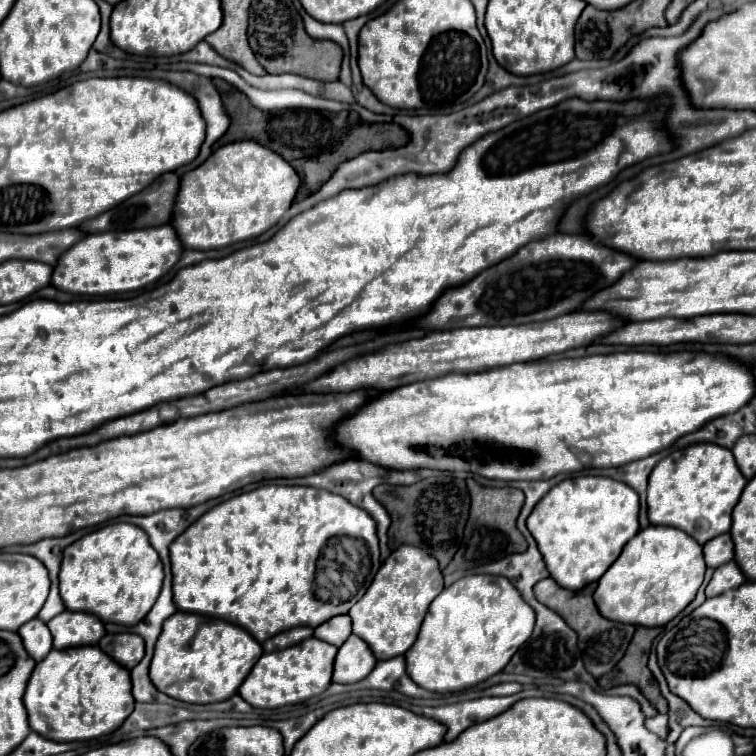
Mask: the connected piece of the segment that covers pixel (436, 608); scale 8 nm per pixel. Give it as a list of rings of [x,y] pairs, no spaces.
[[[474,574],[444,588],[430,604],[418,640],[404,654],[410,678],[430,692],[456,692],[498,674],[530,638],[534,610],[502,576]]]

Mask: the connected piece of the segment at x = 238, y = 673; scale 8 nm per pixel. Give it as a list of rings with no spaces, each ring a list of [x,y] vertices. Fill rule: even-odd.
[[[176,612],[164,622],[162,636],[156,642],[154,658],[150,664],[152,684],[182,702],[190,704],[212,704],[234,696],[264,654],[260,642],[256,642],[244,628],[226,620]]]

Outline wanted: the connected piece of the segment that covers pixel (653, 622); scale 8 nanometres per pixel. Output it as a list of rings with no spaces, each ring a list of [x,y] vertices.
[[[648,526],[640,530],[622,550],[618,560],[606,570],[600,578],[598,588],[594,592],[596,606],[602,616],[608,620],[622,620],[634,626],[666,626],[676,614],[680,614],[696,596],[702,586],[706,572],[706,562],[702,556],[702,546],[686,536],[686,532],[672,526]]]

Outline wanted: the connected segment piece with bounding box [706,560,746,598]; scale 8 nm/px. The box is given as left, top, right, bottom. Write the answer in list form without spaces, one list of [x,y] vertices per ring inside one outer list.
[[[734,560],[722,564],[720,568],[716,568],[710,584],[706,586],[706,596],[712,598],[712,596],[718,596],[726,590],[732,590],[732,588],[738,588],[740,584],[744,584],[746,578],[742,574],[742,570],[738,568],[738,564]]]

